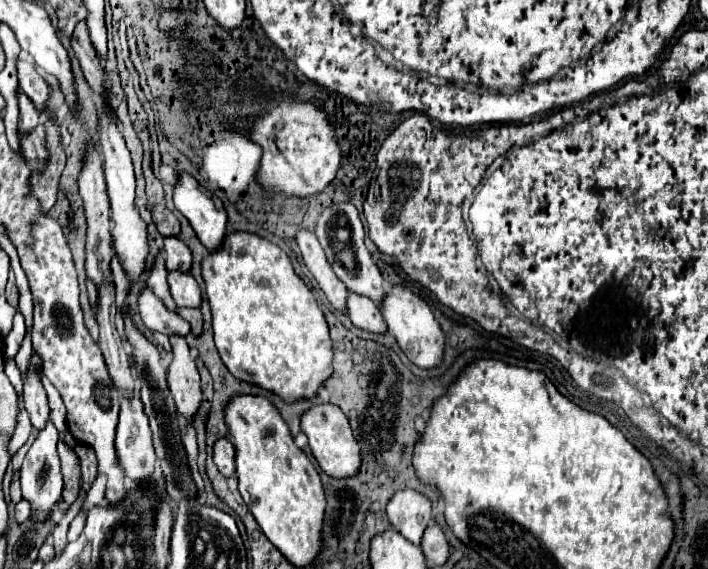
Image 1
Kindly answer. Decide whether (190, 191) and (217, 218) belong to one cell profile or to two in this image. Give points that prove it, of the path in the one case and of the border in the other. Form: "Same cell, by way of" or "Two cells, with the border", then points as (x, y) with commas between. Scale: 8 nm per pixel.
Same cell, by way of (200, 205)

